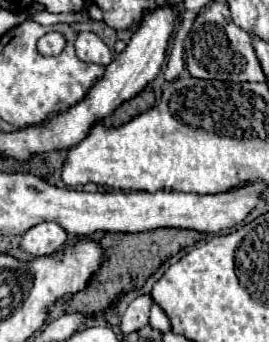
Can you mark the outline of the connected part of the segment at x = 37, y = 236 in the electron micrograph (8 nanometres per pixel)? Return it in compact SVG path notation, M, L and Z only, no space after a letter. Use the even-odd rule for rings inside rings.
M40 222L22 234L20 248L30 256L54 254L66 240L66 232L56 222Z

